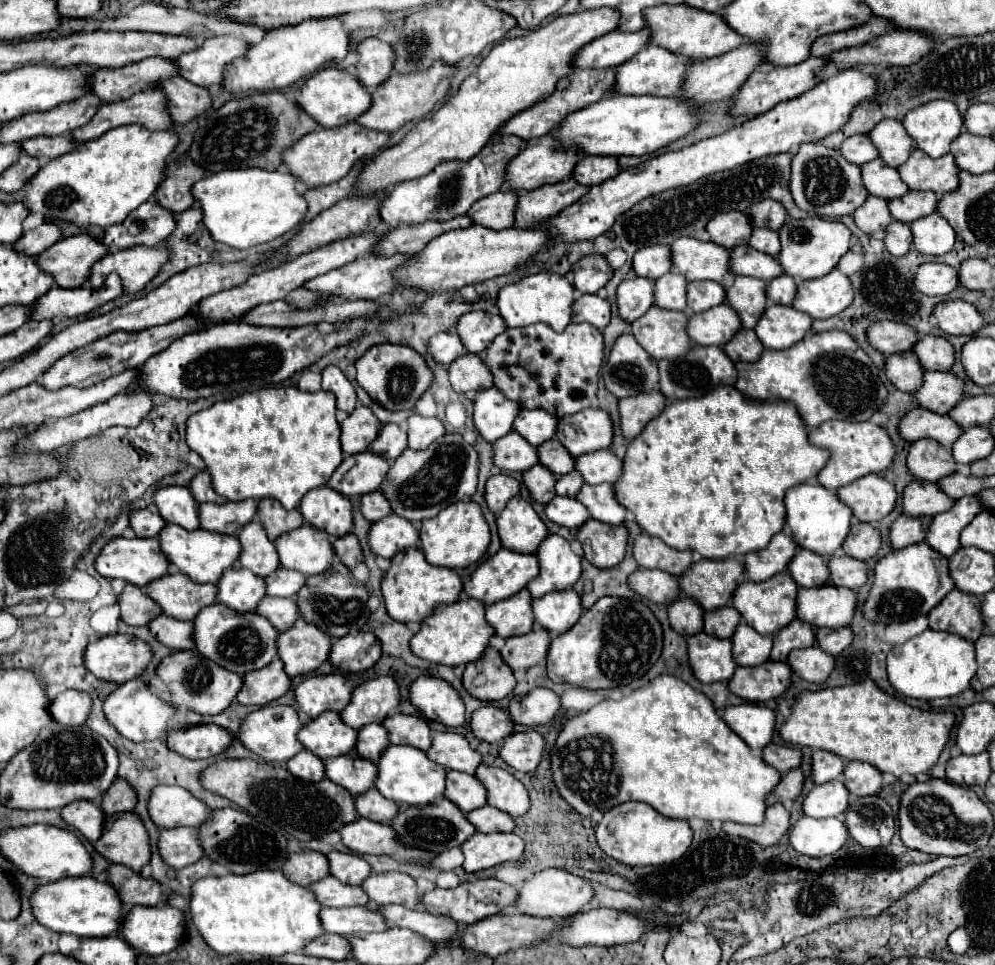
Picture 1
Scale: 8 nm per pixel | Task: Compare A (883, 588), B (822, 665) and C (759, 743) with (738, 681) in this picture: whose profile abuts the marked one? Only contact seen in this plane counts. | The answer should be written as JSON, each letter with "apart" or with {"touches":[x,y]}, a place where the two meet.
{"A":"apart","B":{"touches":[790,668]},"C":{"touches":[752,702]}}

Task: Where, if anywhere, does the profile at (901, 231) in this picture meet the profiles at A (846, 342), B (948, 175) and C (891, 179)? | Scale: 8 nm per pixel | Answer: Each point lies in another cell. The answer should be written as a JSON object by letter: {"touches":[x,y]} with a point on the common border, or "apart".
{"A":"apart","B":"apart","C":"apart"}

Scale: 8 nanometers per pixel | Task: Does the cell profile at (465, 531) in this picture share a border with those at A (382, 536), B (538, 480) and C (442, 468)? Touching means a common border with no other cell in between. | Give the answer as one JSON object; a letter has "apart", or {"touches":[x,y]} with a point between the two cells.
{"A":{"touches":[418,535]},"B":"apart","C":{"touches":[443,508]}}

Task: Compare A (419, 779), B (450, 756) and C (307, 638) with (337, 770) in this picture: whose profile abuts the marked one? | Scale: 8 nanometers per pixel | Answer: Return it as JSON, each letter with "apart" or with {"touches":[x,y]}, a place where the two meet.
{"A":{"touches":[376,774]},"B":"apart","C":"apart"}

